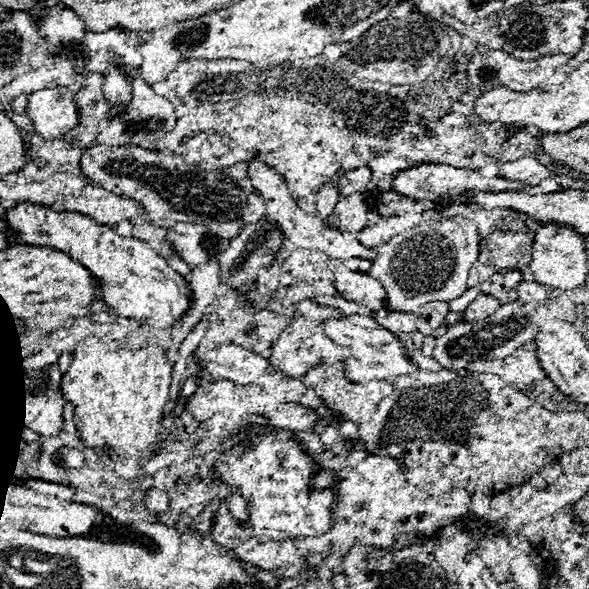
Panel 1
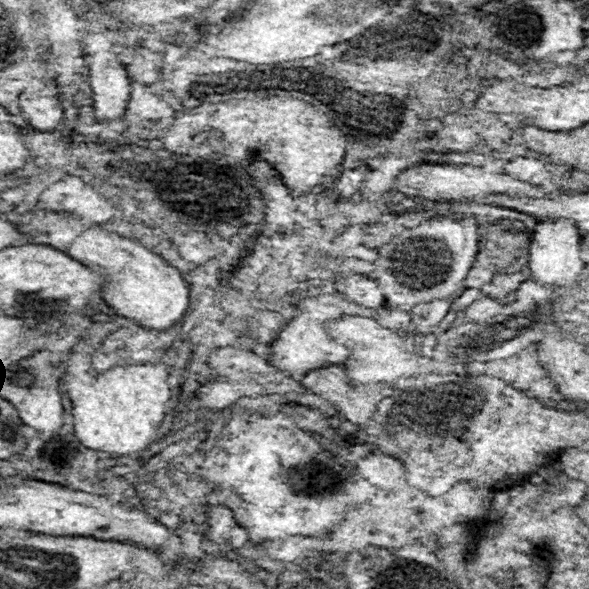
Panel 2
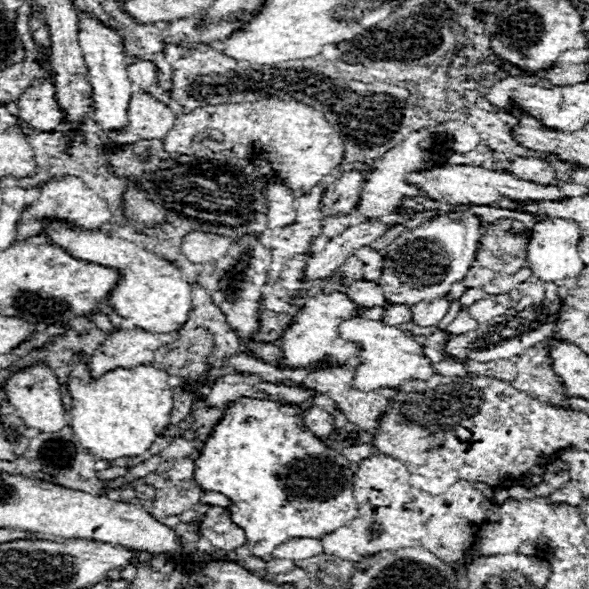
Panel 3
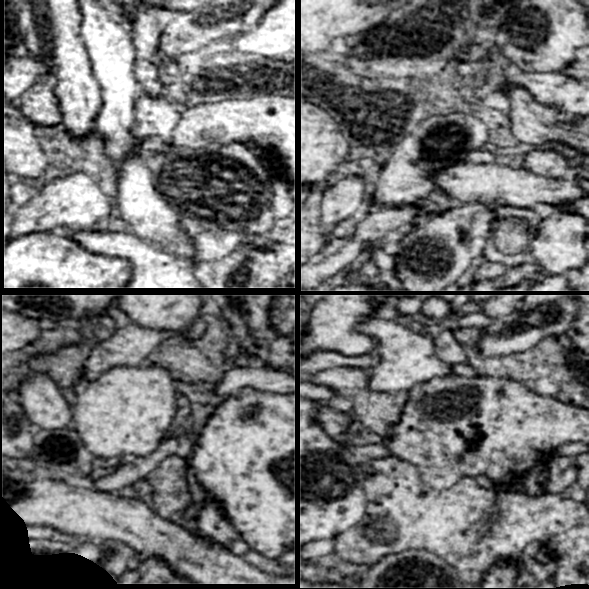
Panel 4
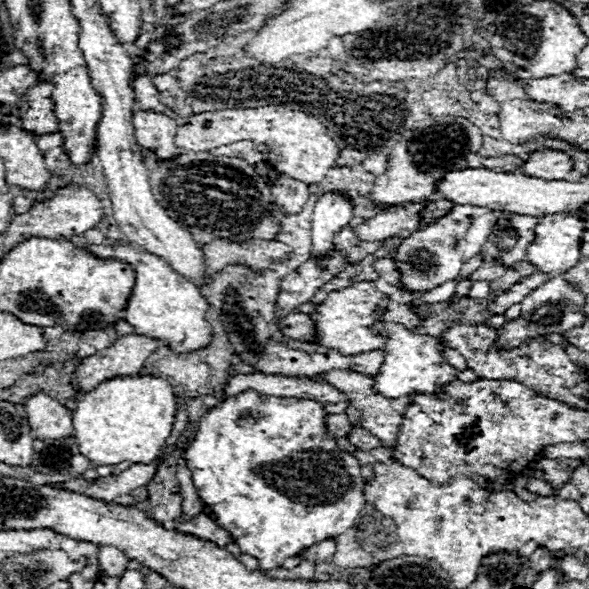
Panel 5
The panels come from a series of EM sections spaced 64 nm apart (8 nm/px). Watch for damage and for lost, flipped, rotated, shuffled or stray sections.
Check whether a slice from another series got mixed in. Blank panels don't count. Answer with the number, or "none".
none

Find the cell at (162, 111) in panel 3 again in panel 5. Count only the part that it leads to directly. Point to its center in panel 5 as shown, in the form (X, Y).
(156, 131)

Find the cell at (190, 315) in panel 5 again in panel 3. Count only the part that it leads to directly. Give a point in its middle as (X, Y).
(152, 293)

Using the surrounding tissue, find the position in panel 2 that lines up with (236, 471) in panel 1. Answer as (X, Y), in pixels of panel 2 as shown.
(236, 471)

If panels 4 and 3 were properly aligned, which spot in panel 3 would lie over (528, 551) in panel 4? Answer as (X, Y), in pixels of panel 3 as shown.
(523, 553)

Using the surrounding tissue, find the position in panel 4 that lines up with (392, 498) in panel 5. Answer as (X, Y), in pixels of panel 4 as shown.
(397, 496)

